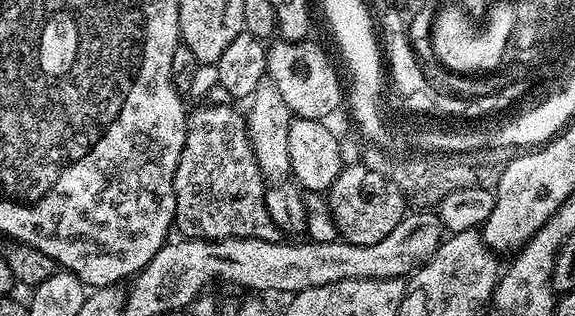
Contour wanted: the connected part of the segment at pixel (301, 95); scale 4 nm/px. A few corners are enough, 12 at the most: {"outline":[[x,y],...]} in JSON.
{"outline":[[277,39],[266,74],[298,118],[324,122],[343,81],[312,40]]}

